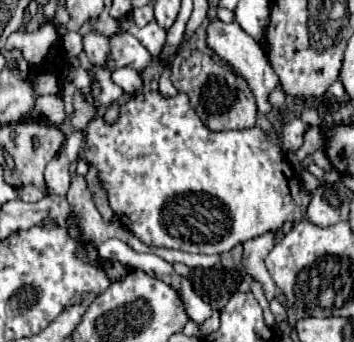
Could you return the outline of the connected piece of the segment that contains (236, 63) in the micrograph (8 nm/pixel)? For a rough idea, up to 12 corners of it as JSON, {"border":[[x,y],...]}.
{"border":[[236,22],[208,26],[208,46],[250,84],[270,114],[278,86],[264,48]]}

